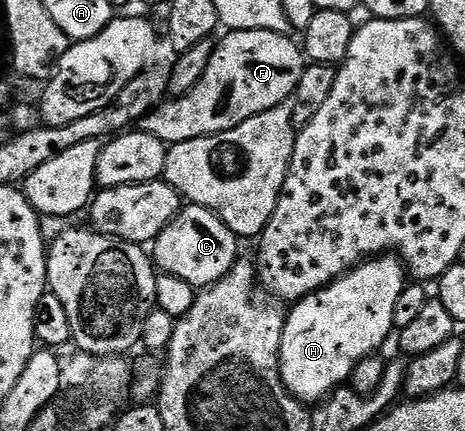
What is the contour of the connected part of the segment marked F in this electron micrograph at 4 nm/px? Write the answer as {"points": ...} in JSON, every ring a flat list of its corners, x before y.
{"points":[[264,30,224,33,201,80,186,94,164,101,143,119,141,126,168,144,220,134,274,106,282,106,295,93,305,69,305,54,294,37]]}

